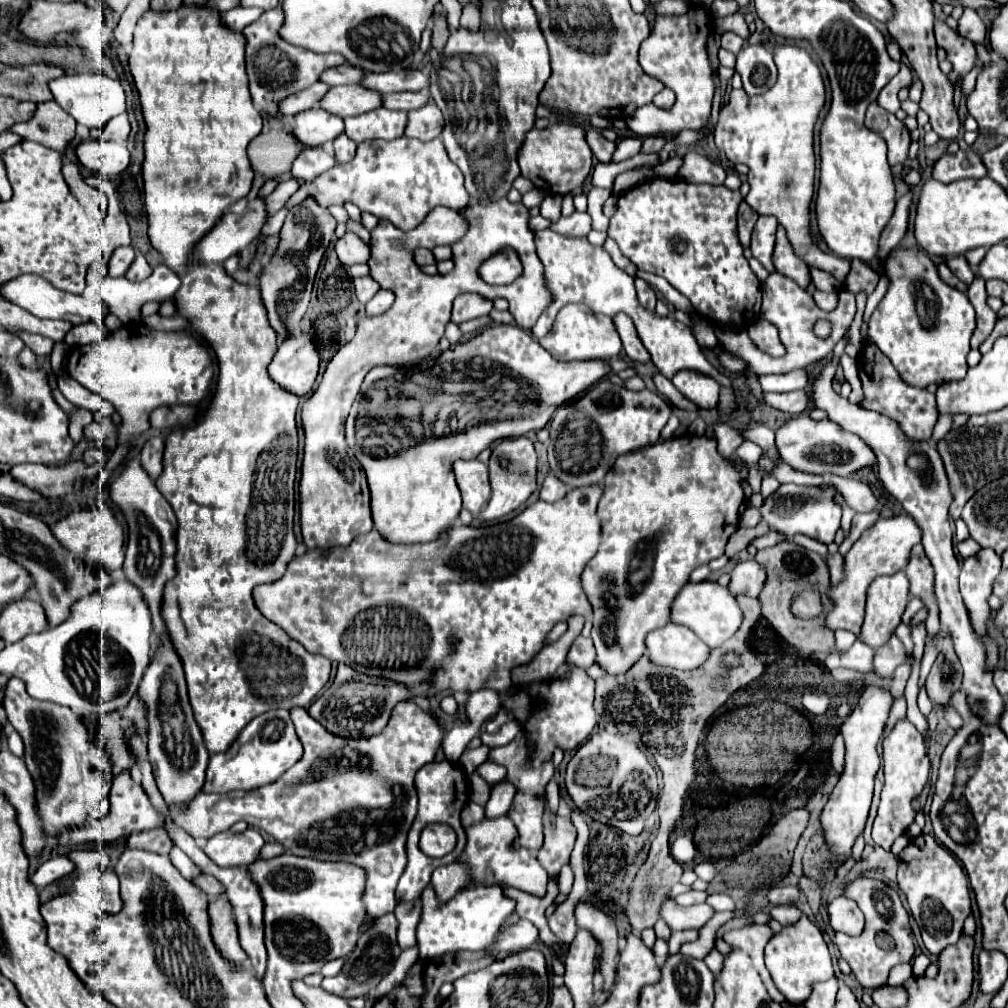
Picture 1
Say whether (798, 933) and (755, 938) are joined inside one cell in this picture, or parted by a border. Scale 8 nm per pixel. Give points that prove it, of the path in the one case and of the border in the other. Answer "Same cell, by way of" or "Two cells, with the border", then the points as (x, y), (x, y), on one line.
Two cells, with the border (774, 934), (769, 943), (766, 943), (764, 961), (777, 990), (783, 994), (785, 1001)

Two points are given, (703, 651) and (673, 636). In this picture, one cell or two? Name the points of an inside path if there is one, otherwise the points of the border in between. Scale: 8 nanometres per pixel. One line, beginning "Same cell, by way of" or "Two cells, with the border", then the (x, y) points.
Same cell, by way of (688, 650)

